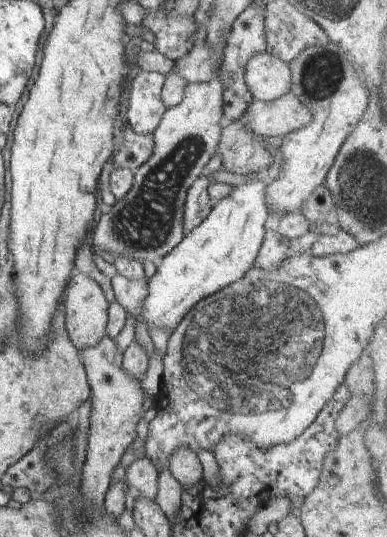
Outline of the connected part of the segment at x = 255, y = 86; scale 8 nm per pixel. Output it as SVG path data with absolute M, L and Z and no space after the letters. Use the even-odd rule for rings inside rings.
M265 51L247 62L244 80L253 100L269 101L290 91L292 71L290 64Z

